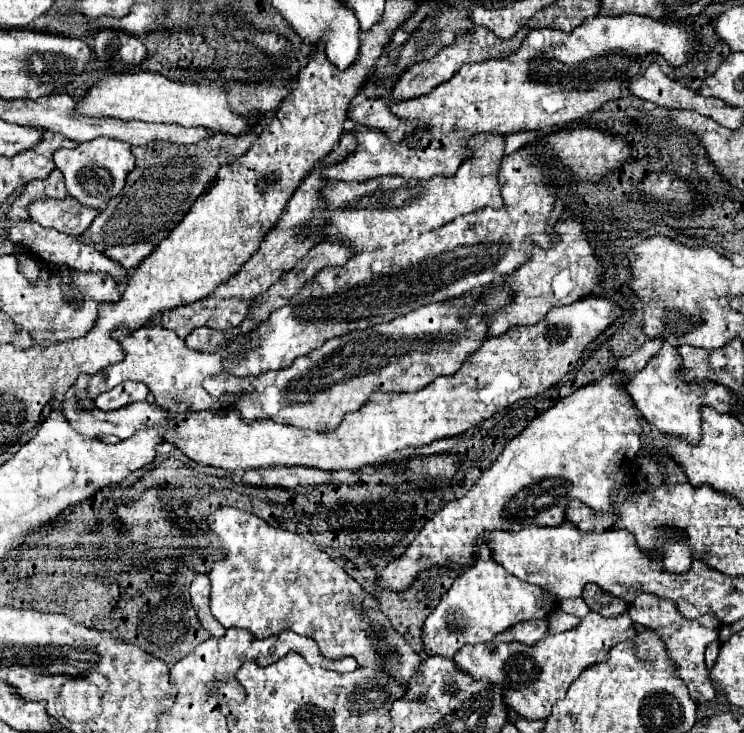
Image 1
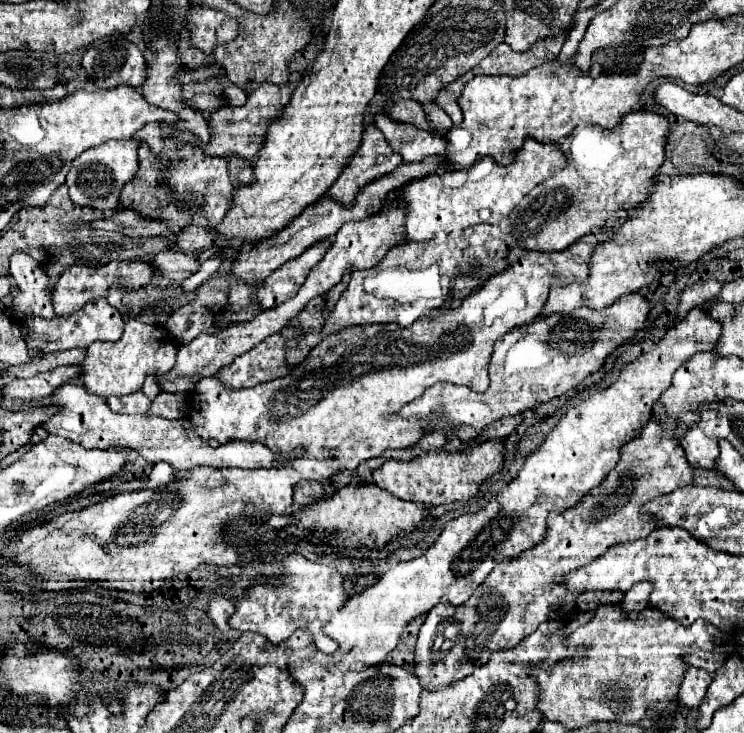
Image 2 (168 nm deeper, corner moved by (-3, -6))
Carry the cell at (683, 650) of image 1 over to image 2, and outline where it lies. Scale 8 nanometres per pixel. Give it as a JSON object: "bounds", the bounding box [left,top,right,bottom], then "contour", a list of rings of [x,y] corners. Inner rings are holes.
{"bounds":[678,666,712,710],"contour":[[[688,666],[688,670],[684,672],[684,678],[680,682],[680,690],[678,690],[678,700],[688,708],[688,710],[698,710],[706,690],[712,682],[712,674],[708,670],[696,668],[696,666]]]}

